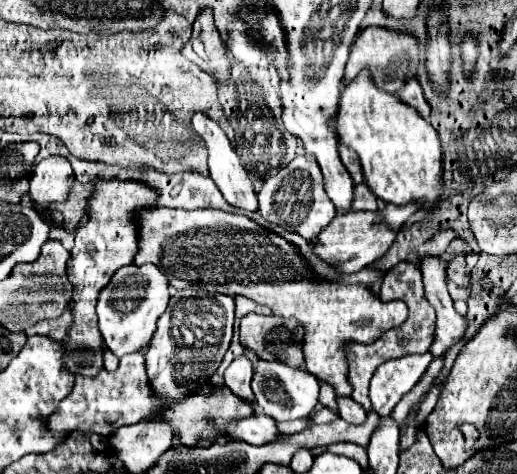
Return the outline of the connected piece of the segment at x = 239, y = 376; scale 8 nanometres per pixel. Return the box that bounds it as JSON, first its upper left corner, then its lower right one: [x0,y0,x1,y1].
[224,356,254,400]

